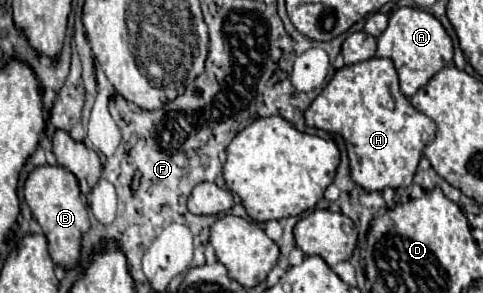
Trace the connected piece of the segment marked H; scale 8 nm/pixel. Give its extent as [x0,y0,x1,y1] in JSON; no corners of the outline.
[305,57,435,191]

